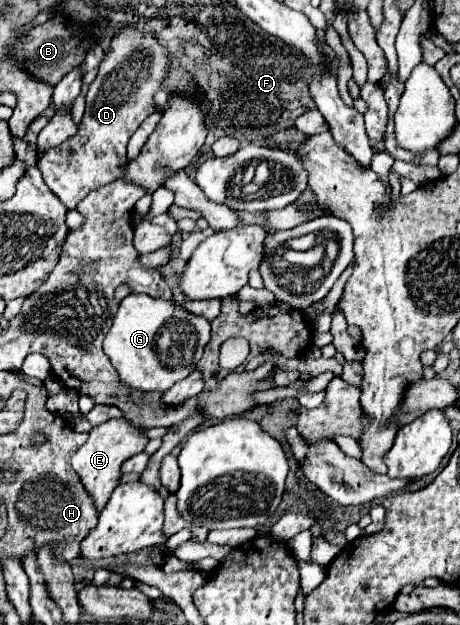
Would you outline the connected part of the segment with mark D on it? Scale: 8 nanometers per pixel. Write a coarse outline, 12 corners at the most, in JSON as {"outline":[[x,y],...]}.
{"outline":[[118,27],[78,133],[38,161],[68,209],[124,173],[170,51]]}

